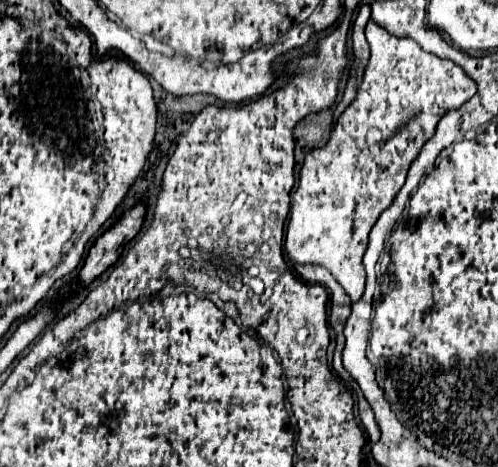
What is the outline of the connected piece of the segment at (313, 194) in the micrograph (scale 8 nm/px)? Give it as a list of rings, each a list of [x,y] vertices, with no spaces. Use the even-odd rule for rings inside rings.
[[[368,21],[366,39],[370,43],[370,63],[364,73],[364,81],[358,89],[356,101],[340,115],[340,121],[332,127],[330,139],[324,147],[312,149],[306,155],[300,171],[298,189],[292,195],[292,209],[286,227],[286,253],[292,263],[316,263],[326,267],[336,281],[346,289],[352,301],[364,293],[364,265],[362,257],[368,245],[368,233],[380,213],[390,207],[396,193],[404,185],[410,165],[419,155],[423,145],[434,135],[438,121],[448,109],[464,105],[476,93],[476,83],[464,75],[464,71],[448,59],[440,59],[426,53],[412,39],[398,39],[384,31],[384,27]],[[370,133],[381,133],[382,141],[368,145]]]

